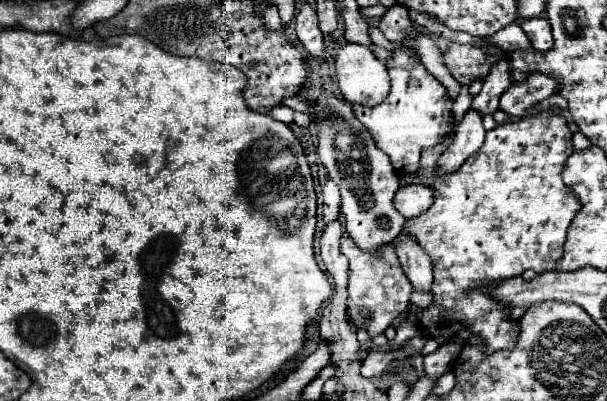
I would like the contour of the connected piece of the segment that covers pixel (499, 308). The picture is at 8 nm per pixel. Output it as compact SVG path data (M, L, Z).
M543 111L535 117L523 117L517 123L501 123L493 131L487 131L483 147L471 161L463 163L457 173L435 181L433 207L405 221L405 229L417 237L417 241L433 259L433 303L423 309L419 319L419 333L423 337L435 339L439 345L443 345L461 329L469 329L483 339L487 347L485 355L491 355L499 349L513 349L517 345L519 325L515 319L511 319L511 307L491 295L469 295L469 291L497 285L503 279L519 277L527 269L533 269L535 273L557 271L557 261L563 257L567 227L581 209L579 199L571 193L561 177L567 157L573 153L571 139L573 133L567 121L551 111Z

